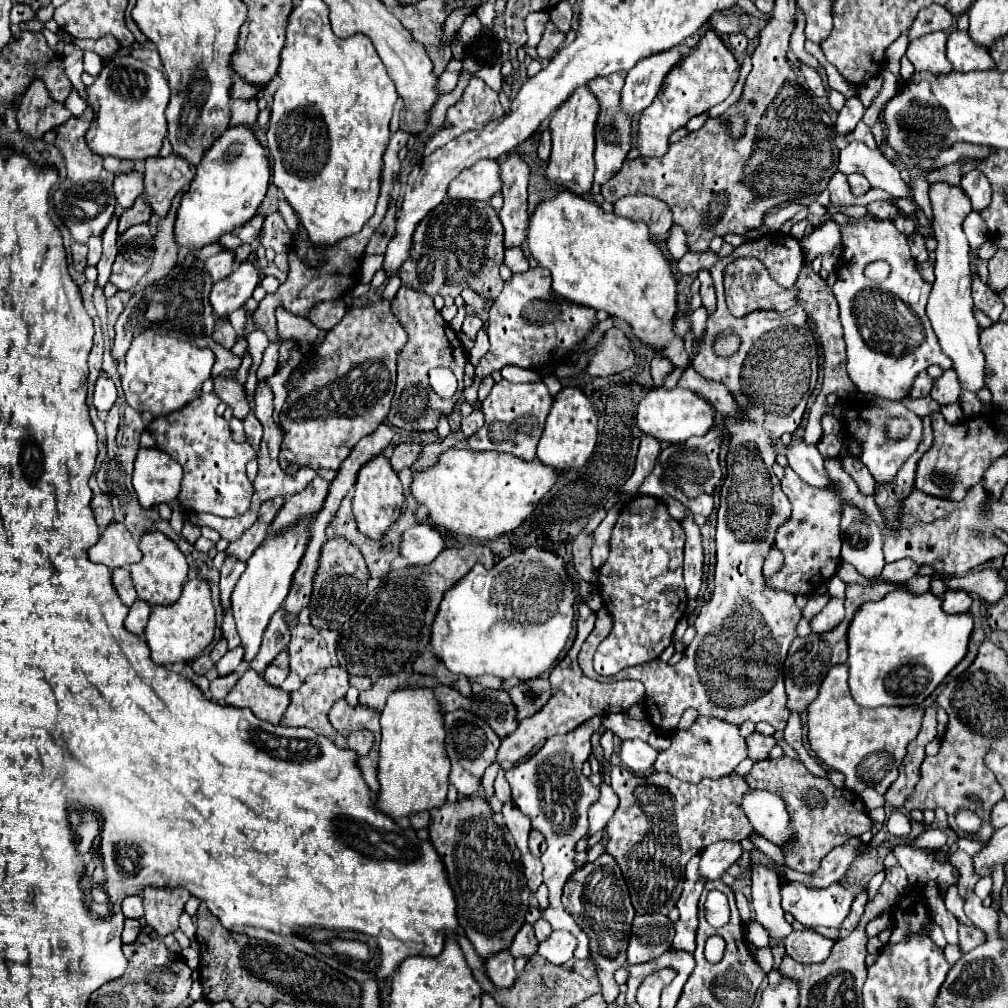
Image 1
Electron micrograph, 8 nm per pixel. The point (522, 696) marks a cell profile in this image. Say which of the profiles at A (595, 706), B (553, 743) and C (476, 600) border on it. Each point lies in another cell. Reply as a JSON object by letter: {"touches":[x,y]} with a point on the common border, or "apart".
{"A":{"touches":[543,705]},"B":"apart","C":{"touches":[532,678]}}

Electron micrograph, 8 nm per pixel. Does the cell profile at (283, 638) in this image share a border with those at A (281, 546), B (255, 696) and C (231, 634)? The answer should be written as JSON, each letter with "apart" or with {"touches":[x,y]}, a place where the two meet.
{"A":{"touches":[264,632]},"B":{"touches":[256,670]},"C":"apart"}

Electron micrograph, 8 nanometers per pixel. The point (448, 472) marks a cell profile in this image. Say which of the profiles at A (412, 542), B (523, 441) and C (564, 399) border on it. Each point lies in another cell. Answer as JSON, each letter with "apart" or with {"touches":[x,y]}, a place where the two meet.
{"A":{"touches":[435,526]},"B":{"touches":[502,452]},"C":{"touches":[547,465]}}

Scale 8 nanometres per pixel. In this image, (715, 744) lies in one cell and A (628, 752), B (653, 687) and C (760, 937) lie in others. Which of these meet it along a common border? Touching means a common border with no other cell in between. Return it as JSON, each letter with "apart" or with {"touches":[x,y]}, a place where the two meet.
{"A":{"touches":[654,761]},"B":{"touches":[720,719]},"C":"apart"}

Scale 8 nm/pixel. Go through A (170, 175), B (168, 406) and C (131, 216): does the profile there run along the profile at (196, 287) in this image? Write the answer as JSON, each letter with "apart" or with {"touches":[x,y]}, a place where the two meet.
{"A":"apart","B":{"touches":[196,345]},"C":"apart"}

